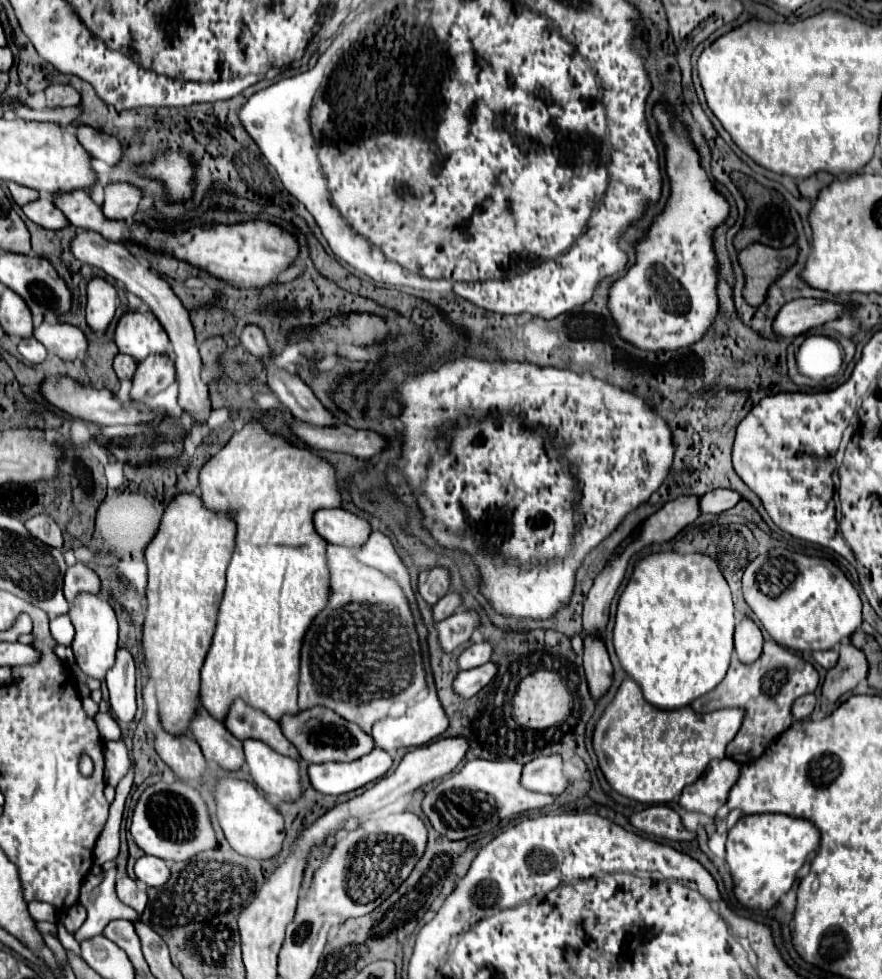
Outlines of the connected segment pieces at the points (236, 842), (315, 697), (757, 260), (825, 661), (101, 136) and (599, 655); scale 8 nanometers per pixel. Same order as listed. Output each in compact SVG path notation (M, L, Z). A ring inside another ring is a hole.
M231 777L221 779L215 789L215 799L217 799L219 825L229 845L237 853L259 861L273 859L275 855L279 855L285 841L283 815L267 799L263 799L263 795L255 789L255 785L241 779L231 779Z
M327 545L327 561L331 569L331 601L323 609L323 613L313 619L303 641L299 709L305 711L321 705L371 733L373 723L389 715L389 707L397 697L399 701L409 701L419 691L427 689L413 611L401 585L385 573L359 563L353 549Z
M753 243L739 253L739 263L745 269L745 301L753 307L761 305L769 287L797 261L799 249L785 247L773 249Z
M835 649L815 651L815 653L813 653L813 659L815 659L821 667L825 667L825 669L831 669L831 667L837 663L837 657L839 657L839 653L837 653Z
M87 125L79 127L77 139L87 149L87 153L91 153L95 159L109 163L111 167L115 167L123 157L123 143L117 137L97 131L93 127L87 127Z
M585 637L583 665L585 665L585 677L589 683L591 697L593 699L603 697L613 683L613 667L603 641L595 637Z

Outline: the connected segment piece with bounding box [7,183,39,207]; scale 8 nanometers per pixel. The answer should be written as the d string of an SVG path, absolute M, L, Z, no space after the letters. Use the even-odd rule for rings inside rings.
M7 183L7 187L9 187L9 191L11 191L11 195L13 195L13 199L15 199L15 203L17 205L27 205L29 201L35 201L37 197L39 197L39 193L35 191L35 189L29 189L29 187L21 187L21 185L17 185L17 183Z

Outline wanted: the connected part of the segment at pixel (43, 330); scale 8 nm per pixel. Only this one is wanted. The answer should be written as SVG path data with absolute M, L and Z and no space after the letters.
M43 323L35 329L33 337L37 337L51 355L57 355L63 361L75 361L83 351L87 351L85 333L69 323Z

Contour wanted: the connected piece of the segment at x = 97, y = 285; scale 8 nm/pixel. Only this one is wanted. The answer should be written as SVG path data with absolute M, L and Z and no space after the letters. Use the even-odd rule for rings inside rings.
M101 277L87 283L87 323L93 331L105 331L117 309L117 291Z

